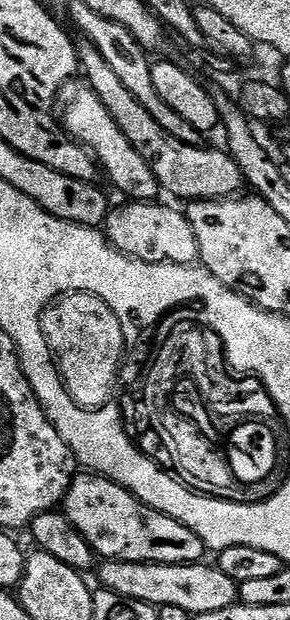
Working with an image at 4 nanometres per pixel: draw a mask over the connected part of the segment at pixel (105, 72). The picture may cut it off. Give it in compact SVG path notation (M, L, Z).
M80 38L75 44L75 52L79 58L82 78L87 78L86 86L93 93L97 93L101 105L109 109L111 123L123 134L125 141L129 141L129 145L133 145L133 149L141 153L145 165L153 169L153 177L157 177L160 188L166 194L168 191L169 194L183 199L182 201L194 201L230 199L242 192L239 190L244 190L245 182L241 169L226 150L210 151L207 145L194 147L165 133L165 129L161 129L161 125L153 121L153 113L149 113L149 109L145 109L145 105L141 105L141 101L137 101L137 97L129 93L129 89L125 89L125 84L117 77L117 73L113 73L109 61L101 57L101 49L97 49L93 41Z

